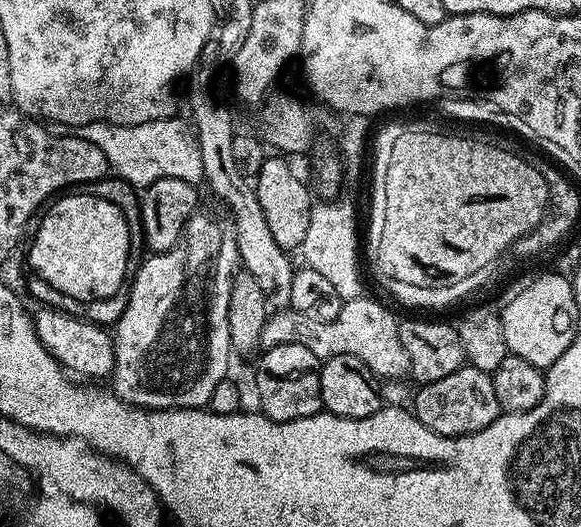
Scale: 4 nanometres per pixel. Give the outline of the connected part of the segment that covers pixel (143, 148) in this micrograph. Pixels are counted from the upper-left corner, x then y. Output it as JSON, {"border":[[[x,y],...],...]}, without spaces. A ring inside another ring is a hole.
{"border":[[[180,119],[137,125],[108,125],[99,121],[79,126],[78,136],[86,139],[86,143],[94,143],[106,155],[109,170],[134,186],[147,187],[158,179],[182,179],[199,186],[205,180],[202,151],[195,132],[185,122],[184,125]]]}

